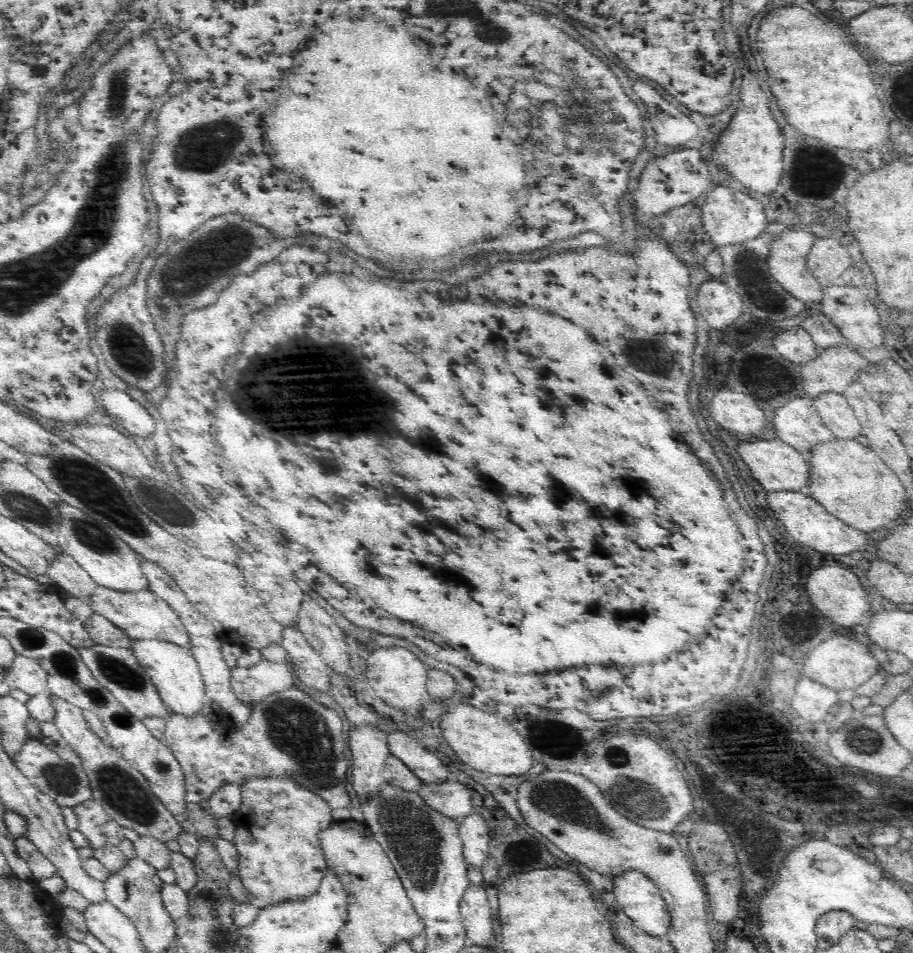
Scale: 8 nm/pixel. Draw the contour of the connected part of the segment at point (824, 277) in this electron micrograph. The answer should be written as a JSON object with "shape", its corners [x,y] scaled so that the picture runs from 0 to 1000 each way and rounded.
{"shape":[[[894,250],[883,271],[884,281],[901,302],[918,298],[924,284],[935,279],[928,260],[918,252]]]}

